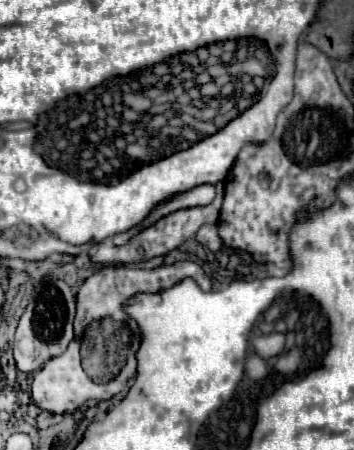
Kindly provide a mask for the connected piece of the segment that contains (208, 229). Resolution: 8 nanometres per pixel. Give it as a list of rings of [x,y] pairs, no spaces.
[[[204,224],[198,232],[196,232],[196,240],[204,246],[208,246],[210,250],[220,250],[222,248],[222,238],[218,236],[218,226],[216,224]]]

